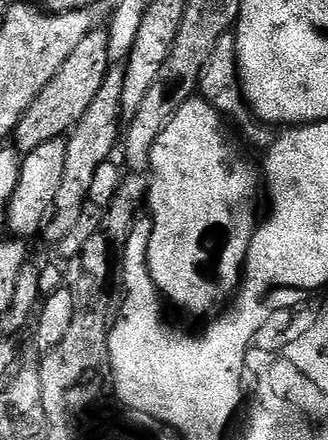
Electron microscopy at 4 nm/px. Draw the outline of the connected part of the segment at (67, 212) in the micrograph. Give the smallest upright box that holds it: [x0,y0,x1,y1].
[46,69,124,245]

